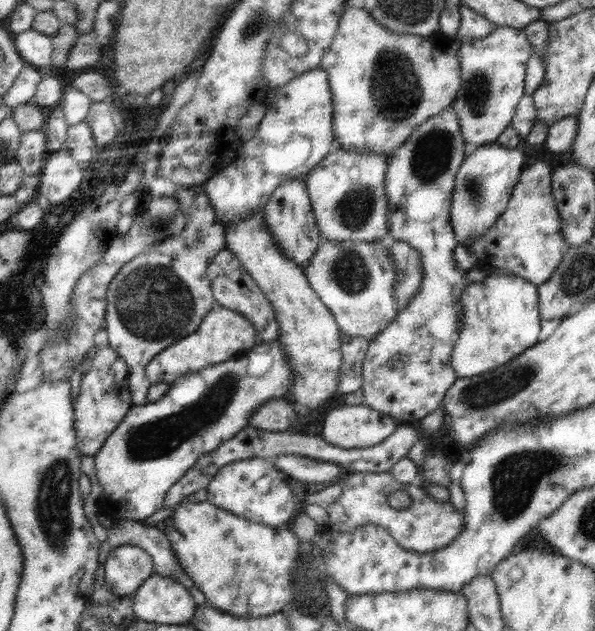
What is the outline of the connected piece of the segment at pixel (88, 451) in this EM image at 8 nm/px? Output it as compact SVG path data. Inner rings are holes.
M108 343L96 347L92 352L80 385L80 393L73 405L76 441L81 455L94 457L133 407L128 375L126 362Z

